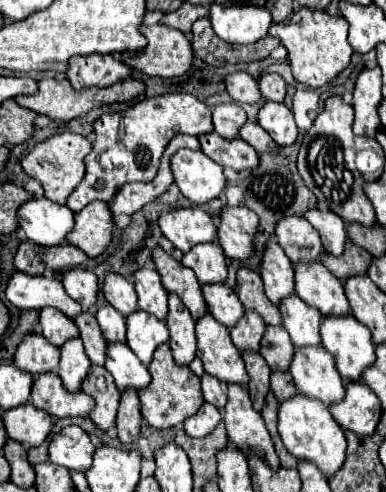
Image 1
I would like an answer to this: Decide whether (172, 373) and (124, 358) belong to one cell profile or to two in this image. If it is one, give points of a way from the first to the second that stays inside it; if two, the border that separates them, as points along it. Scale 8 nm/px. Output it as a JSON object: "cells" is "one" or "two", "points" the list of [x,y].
{"cells":"two","points":[[137,391],[145,389],[145,387],[149,386],[150,382],[152,381],[152,377],[147,365]]}

